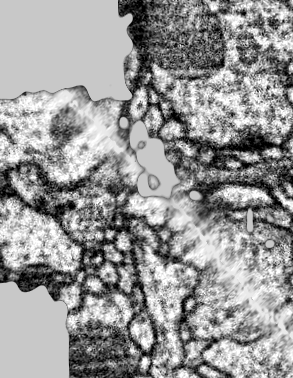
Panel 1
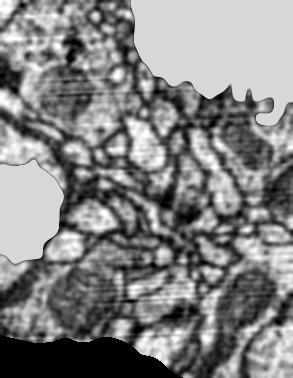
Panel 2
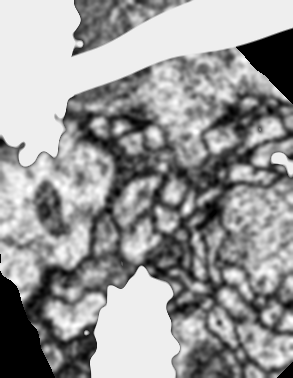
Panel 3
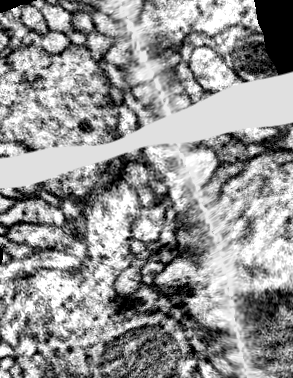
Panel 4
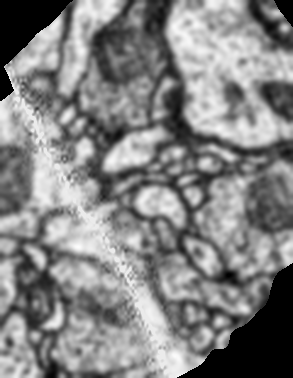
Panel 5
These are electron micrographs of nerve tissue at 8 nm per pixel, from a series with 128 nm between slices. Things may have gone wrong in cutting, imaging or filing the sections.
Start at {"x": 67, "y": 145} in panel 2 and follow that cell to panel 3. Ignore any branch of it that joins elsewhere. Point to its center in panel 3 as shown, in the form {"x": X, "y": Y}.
{"x": 131, "y": 143}

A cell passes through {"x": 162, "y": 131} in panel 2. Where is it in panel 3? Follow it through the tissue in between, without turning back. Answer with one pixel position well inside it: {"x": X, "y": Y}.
{"x": 176, "y": 188}

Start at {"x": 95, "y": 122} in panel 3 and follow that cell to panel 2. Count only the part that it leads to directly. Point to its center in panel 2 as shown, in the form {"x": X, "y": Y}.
{"x": 127, "y": 212}

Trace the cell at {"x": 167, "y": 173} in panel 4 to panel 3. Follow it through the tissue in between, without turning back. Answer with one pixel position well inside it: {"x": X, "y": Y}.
{"x": 166, "y": 261}

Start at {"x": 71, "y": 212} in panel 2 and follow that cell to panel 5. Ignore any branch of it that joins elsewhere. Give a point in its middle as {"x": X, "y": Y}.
{"x": 135, "y": 149}

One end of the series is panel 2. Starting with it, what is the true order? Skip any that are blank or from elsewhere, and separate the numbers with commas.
2, 5, 1, 3, 4

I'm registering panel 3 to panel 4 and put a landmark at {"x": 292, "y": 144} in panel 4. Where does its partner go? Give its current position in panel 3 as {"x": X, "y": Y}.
{"x": 50, "y": 317}

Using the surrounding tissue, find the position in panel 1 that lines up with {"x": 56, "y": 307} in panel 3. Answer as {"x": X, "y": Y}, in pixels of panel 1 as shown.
{"x": 23, "y": 226}

